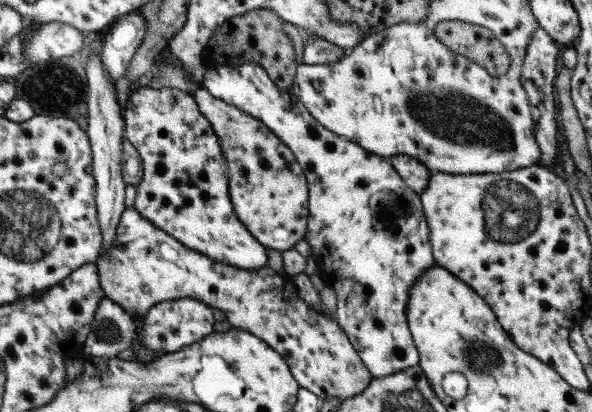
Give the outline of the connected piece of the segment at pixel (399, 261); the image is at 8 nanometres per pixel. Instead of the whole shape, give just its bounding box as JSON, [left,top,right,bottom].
[200,63,435,377]

